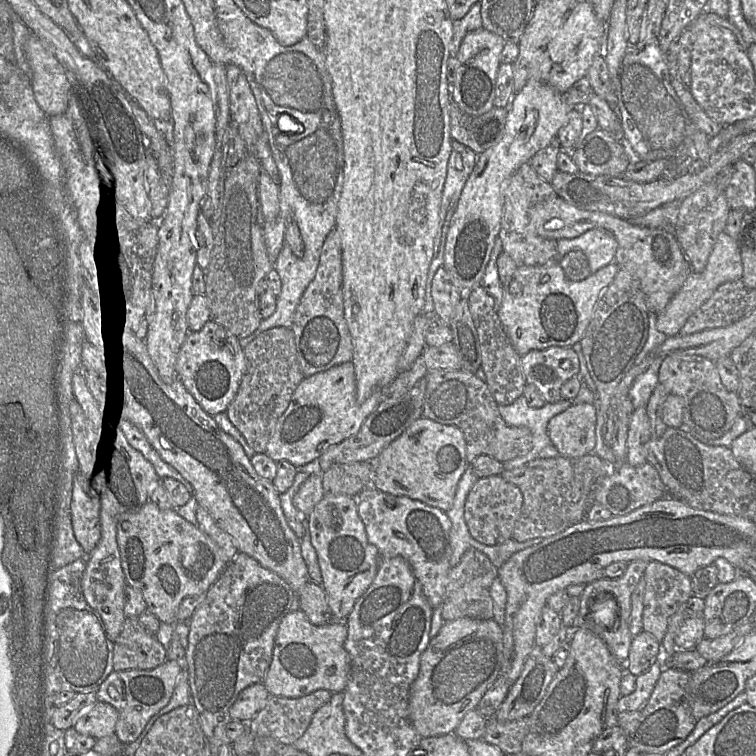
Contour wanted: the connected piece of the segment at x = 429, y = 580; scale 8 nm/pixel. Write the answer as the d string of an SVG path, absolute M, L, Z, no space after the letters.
M373 486L362 489L356 500L357 512L365 526L367 539L376 546L381 558L404 558L421 583L431 607L435 609L441 606L452 554L449 535L451 521L446 513L419 500L385 493Z

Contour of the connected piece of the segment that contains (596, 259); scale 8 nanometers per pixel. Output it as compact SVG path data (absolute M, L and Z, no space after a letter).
M594 228L572 239L556 241L558 258L571 251L581 251L585 254L591 273L613 263L618 247L617 240L608 231Z

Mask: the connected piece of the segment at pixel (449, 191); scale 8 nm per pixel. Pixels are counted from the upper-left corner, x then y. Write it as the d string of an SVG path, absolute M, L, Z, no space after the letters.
M451 141L451 154L447 165L447 175L440 205L439 225L434 241L434 253L430 263L425 285L425 303L420 314L435 310L432 299L432 281L440 266L444 263L444 250L452 216L457 208L462 190L473 172L478 155L467 146Z

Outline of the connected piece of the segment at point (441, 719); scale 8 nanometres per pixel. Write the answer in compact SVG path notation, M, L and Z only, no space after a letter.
M458 618L444 622L420 656L419 672L410 686L409 720L421 738L451 734L467 712L476 709L489 687L502 675L503 628L494 619Z

